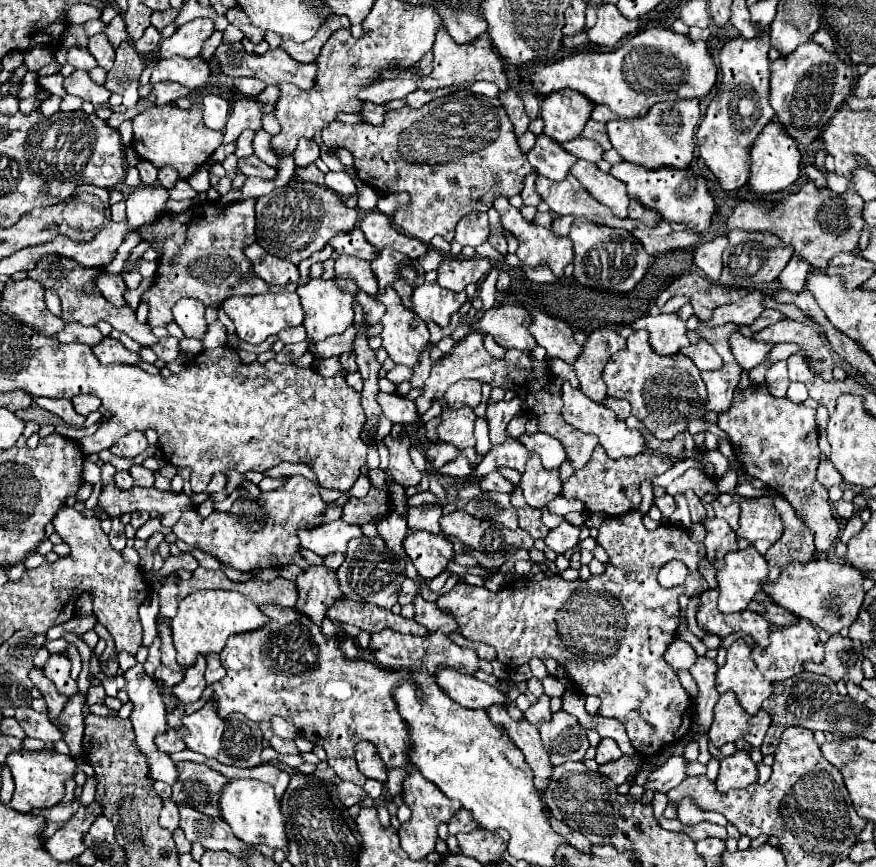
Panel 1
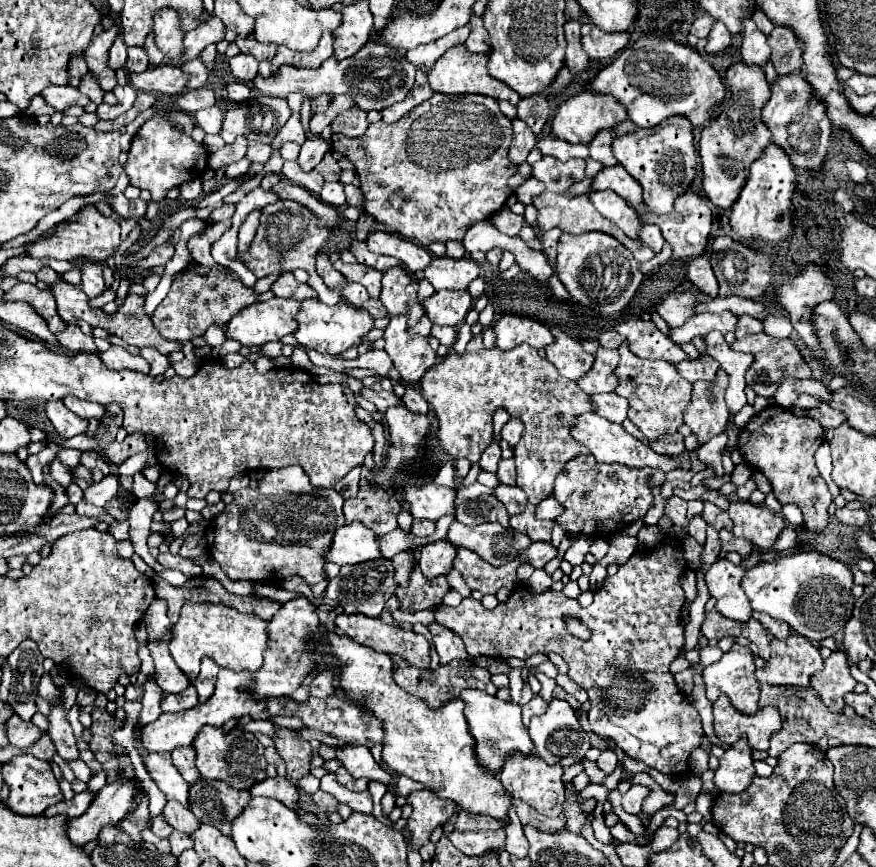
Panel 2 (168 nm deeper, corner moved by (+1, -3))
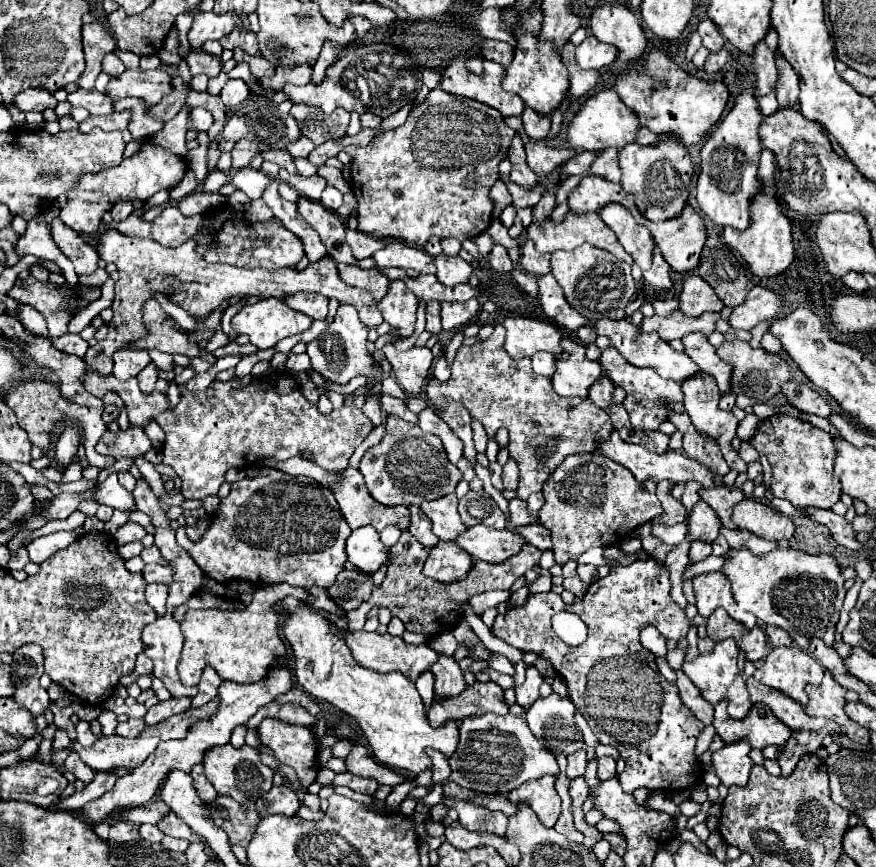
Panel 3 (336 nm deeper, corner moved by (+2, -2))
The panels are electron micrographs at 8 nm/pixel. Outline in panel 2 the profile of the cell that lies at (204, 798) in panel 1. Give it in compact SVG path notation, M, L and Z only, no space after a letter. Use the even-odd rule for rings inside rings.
M200 780L190 786L190 810L198 822L212 822L222 834L230 836L232 820L244 812L250 794L232 790L226 782Z

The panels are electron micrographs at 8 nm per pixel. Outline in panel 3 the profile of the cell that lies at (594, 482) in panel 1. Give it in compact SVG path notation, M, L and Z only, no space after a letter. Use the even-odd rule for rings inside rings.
M597 453L565 457L543 485L545 505L537 515L551 531L555 561L565 565L591 547L621 543L637 527L661 515L663 509L655 495L655 487L657 483L653 481L635 481L629 469Z

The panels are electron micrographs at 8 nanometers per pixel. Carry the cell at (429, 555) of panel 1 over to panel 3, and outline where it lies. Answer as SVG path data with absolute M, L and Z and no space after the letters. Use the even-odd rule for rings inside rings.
M439 541L431 551L423 567L423 575L435 581L457 581L471 569L471 557L457 547L455 541Z

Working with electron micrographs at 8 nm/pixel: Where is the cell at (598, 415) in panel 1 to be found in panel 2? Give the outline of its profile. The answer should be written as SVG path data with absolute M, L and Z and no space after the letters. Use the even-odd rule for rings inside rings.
M596 412L582 414L582 416L576 420L576 424L574 424L574 428L572 428L572 438L576 438L580 444L584 444L598 462L610 462L610 464L612 464L612 462L618 462L618 464L626 464L626 466L638 468L638 470L650 466L650 468L658 468L658 470L662 470L662 472L670 472L670 470L676 470L676 468L682 466L678 460L674 460L674 458L670 458L670 456L660 456L660 454L654 452L648 444L644 444L644 442L640 442L638 438L630 436L620 424L612 424L610 420L600 418Z

